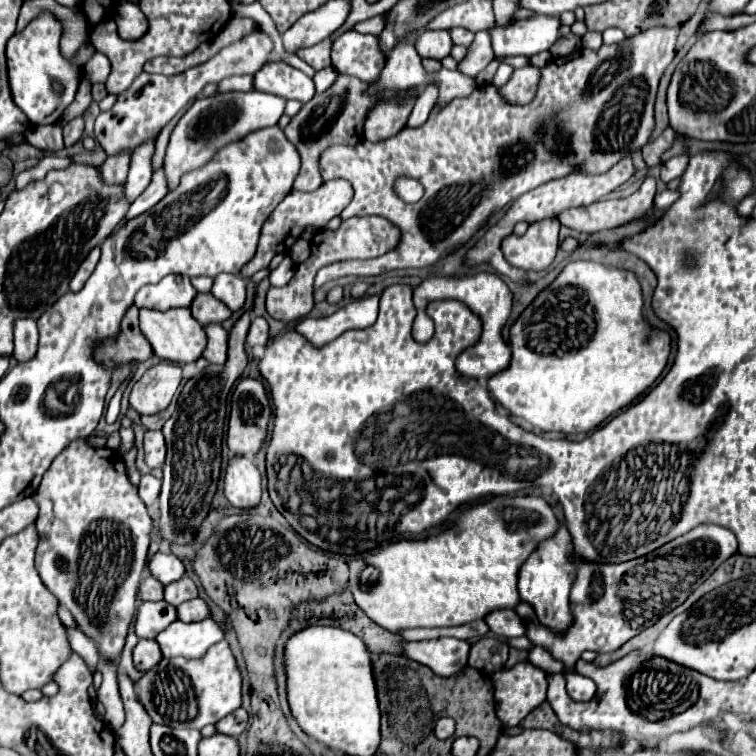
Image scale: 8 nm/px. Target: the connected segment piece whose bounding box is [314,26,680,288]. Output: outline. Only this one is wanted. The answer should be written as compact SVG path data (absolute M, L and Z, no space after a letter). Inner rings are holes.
M654 26L654 28L648 28L644 32L640 32L638 36L632 36L632 38L626 38L624 42L620 42L618 46L606 46L602 44L600 50L590 50L590 48L578 48L574 50L572 54L564 56L564 58L556 58L556 60L550 60L542 70L540 70L540 82L538 82L538 90L536 90L536 96L530 104L524 104L524 106L512 106L512 104L504 104L504 100L498 98L498 88L494 88L492 84L486 84L486 86L480 86L476 88L476 92L472 92L472 96L468 98L460 98L460 100L452 100L446 108L434 108L428 122L420 128L402 128L396 136L384 140L384 142L368 142L368 140L362 140L360 144L356 146L330 146L322 152L320 156L320 174L322 174L322 180L336 180L336 178L344 178L352 184L354 188L354 200L350 202L350 206L346 208L346 212L342 212L342 218L352 218L352 216L368 216L368 214L376 214L376 216L382 216L382 218L388 218L390 222L394 222L400 230L402 230L402 240L398 244L398 248L390 250L388 254L382 254L378 258L370 258L370 260L344 260L344 262L334 262L334 264L328 264L324 266L318 274L316 274L316 282L314 286L320 288L322 284L330 282L330 280L336 280L336 278L342 278L342 276L378 276L382 274L384 270L400 270L400 268L424 268L424 266L430 266L434 262L438 262L440 258L448 256L450 252L458 250L462 244L466 244L476 230L480 230L490 214L494 214L496 210L500 210L504 204L508 204L510 200L516 200L518 196L522 196L524 192L528 192L552 180L552 178L560 178L560 176L568 176L570 170L576 170L576 168L584 168L586 172L592 172L592 174L602 174L606 172L610 166L614 166L620 158L632 154L634 150L640 150L648 138L650 138L650 132L654 128L654 100L656 100L656 90L658 90L658 82L660 82L660 76L664 72L664 68L674 60L674 46L676 46L676 38L678 38L678 32L680 32L680 26L674 26L674 28L668 28L668 26ZM398 176L410 176L410 178L416 178L418 182L424 184L424 190L426 190L426 196L422 196L416 204L406 204L402 202L394 190L392 190L392 184Z

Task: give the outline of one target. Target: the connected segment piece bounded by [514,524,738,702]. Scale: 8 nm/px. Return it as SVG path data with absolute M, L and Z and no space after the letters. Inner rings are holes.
M702 524L692 532L664 544L656 552L630 560L628 564L588 564L574 562L578 576L570 592L570 608L574 614L572 628L556 636L552 630L542 626L530 604L520 602L514 612L526 626L526 638L544 646L552 652L554 658L564 662L563 672L566 689L570 698L576 702L588 702L596 696L597 686L588 677L573 671L574 662L584 650L594 652L614 652L630 638L650 628L660 616L668 614L672 608L680 606L724 560L728 560L738 548L734 532L722 526ZM716 556L716 562L714 562Z

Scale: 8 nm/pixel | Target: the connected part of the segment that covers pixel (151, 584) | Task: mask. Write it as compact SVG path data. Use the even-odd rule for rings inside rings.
M148 576L140 580L138 600L162 600L162 598L164 598L164 588L156 578Z

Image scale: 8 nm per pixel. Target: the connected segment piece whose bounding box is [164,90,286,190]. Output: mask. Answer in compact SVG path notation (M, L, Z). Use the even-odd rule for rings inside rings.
M228 92L224 96L210 96L200 98L192 104L192 108L180 118L176 124L170 144L164 158L164 170L168 178L168 188L172 190L184 172L190 172L194 168L200 168L216 154L218 148L222 148L228 142L240 140L252 130L266 128L278 124L280 116L284 114L286 100L274 94L262 94L262 92Z

